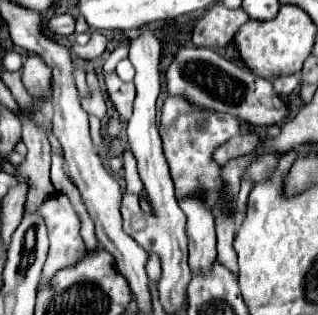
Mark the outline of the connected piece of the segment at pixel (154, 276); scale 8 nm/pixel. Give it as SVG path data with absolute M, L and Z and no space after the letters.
M151 253L151 259L147 263L147 275L149 275L149 283L157 283L161 279L161 265L159 265L159 257Z

